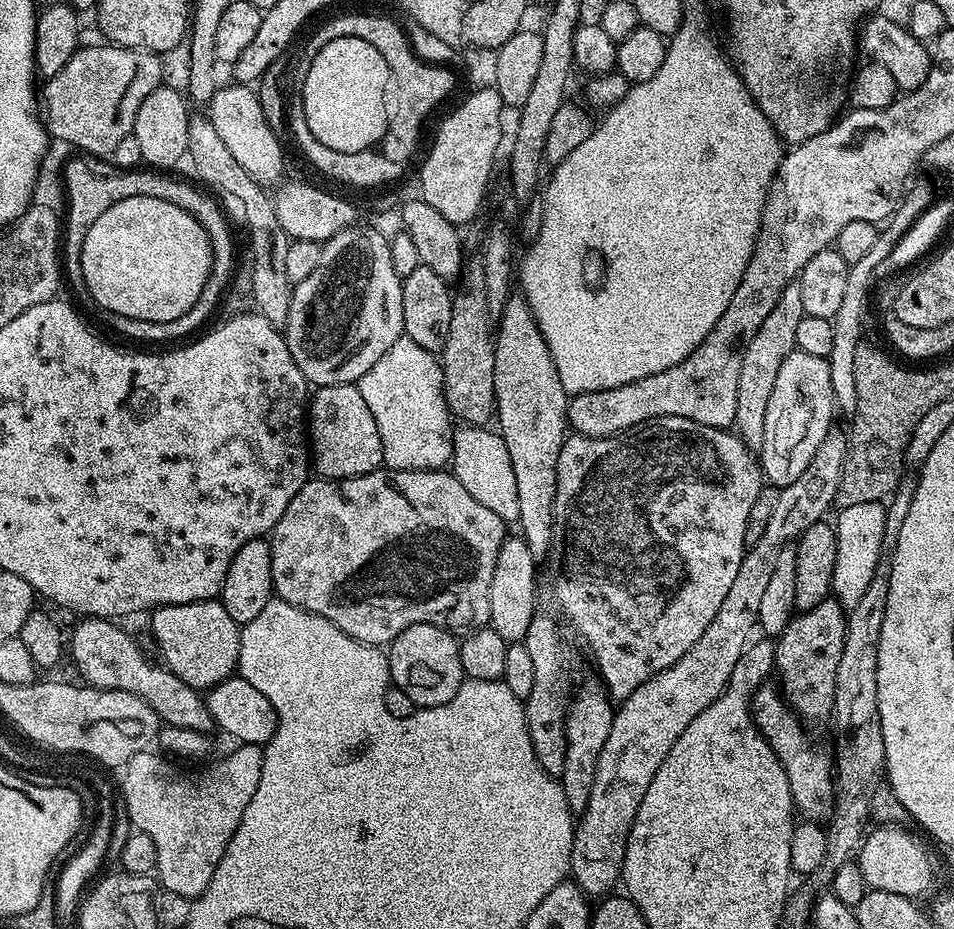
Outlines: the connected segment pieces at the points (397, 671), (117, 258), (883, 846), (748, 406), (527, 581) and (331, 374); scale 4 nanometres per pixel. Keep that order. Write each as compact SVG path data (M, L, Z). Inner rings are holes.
M433 624L410 626L387 645L386 652L391 683L410 694L412 701L421 708L442 706L442 702L450 702L450 698L458 694L460 685L466 679L460 661L457 637L446 628L439 628Z
M122 198L122 202L114 202L114 206L110 206L110 210L106 210L106 214L101 214L94 221L94 226L90 226L85 241L82 242L82 246L80 247L80 262L81 278L84 280L83 287L92 295L92 300L98 307L105 308L105 313L144 319L146 322L164 323L181 317L182 314L194 306L194 302L198 301L198 296L202 293L202 288L206 285L206 280L211 272L212 246L209 233L182 206L178 206L174 202L168 202L162 198Z
M876 826L873 829L865 835L858 853L862 878L866 878L869 889L886 890L909 898L920 898L923 892L931 893L936 880L936 864L927 846L904 826Z
M793 282L782 290L782 298L774 305L774 310L758 326L758 334L750 338L750 346L746 346L746 354L742 354L742 371L738 374L738 410L734 431L741 442L753 450L760 450L765 437L765 417L769 408L770 394L773 393L774 382L778 379L778 370L786 356L796 350L794 337L798 335L798 322L804 317L802 310L802 290L799 283Z
M509 535L498 550L494 574L490 582L490 627L509 642L523 641L530 622L538 615L536 608L536 568L530 546L519 535Z
M384 235L378 244L370 244L370 254L356 254L356 258L346 258L346 262L342 258L342 266L324 264L324 262L334 262L334 260L332 258L323 260L319 257L318 266L314 270L314 274L310 274L310 278L306 278L301 284L293 287L288 320L282 325L282 331L290 354L298 366L298 370L302 370L302 374L307 378L309 385L325 388L335 384L356 384L366 374L366 370L370 370L370 366L374 366L374 362L378 362L378 358L382 358L382 354L386 354L386 350L390 350L390 346L394 346L394 342L398 342L398 338L404 335L404 323L402 322L402 277L394 270L394 262L390 262L390 246L388 242L389 237Z

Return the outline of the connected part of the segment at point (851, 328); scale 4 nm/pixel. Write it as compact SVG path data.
M916 184L907 189L904 195L900 197L900 205L896 207L890 219L877 231L876 241L872 249L863 256L858 262L854 262L848 269L846 278L846 290L842 297L842 306L838 306L838 314L832 320L834 326L834 338L830 342L830 354L828 355L828 364L830 368L830 379L833 387L833 402L840 412L844 411L848 418L856 415L858 406L858 385L854 382L854 350L862 343L860 331L864 328L864 311L868 308L868 291L874 285L873 274L874 266L894 250L898 238L914 226L914 222L922 213L928 209L934 202L932 188L928 184Z

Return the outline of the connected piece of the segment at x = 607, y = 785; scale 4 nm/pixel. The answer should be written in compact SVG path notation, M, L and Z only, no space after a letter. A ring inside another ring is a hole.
M838 426L826 434L806 470L790 485L780 488L774 514L770 514L762 538L745 551L742 566L738 566L738 575L730 586L730 594L726 594L722 606L718 606L718 614L714 614L702 638L698 638L698 642L694 642L674 666L638 686L613 713L610 735L595 766L590 800L572 834L570 876L585 896L607 897L615 889L612 887L621 883L629 832L648 785L670 747L682 738L682 730L686 730L706 706L724 694L730 674L734 674L734 666L738 666L745 648L753 639L752 628L754 632L758 624L762 593L774 574L774 562L778 562L780 551L799 540L810 526L821 523L827 517L824 515L828 507L831 509L835 505L838 482L848 457L848 438L849 433Z

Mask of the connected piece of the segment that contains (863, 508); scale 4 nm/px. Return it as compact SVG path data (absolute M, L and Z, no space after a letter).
M879 500L862 502L858 506L839 509L840 517L834 520L838 538L838 558L834 562L831 595L840 601L845 610L851 609L862 598L874 575L881 549L883 527L886 523L885 505Z

